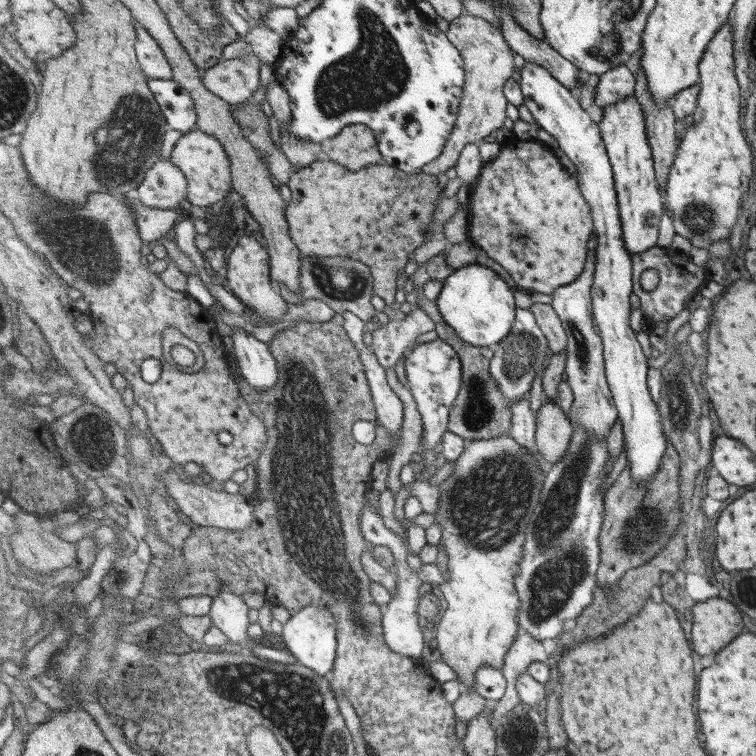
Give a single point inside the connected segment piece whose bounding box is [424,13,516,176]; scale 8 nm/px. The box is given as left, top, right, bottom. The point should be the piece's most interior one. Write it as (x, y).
(490, 62)

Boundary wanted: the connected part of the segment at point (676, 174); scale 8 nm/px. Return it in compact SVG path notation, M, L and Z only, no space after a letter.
M729 21L722 24L721 29L712 38L712 44L704 54L700 64L701 87L698 105L693 114L694 121L686 127L686 133L680 141L680 147L673 163L670 175L665 184L667 207L672 211L676 234L690 241L692 246L703 248L709 252L711 245L722 238L727 238L731 226L737 220L739 202L745 192L717 192L717 190L747 190L749 178L753 174L751 150L747 148L741 128L739 128L739 88L733 76L732 28Z

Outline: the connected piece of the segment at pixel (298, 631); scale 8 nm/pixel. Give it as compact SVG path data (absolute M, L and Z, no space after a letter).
M309 605L291 615L281 633L284 644L305 666L317 674L328 677L336 666L338 657L338 622L336 616L325 607Z

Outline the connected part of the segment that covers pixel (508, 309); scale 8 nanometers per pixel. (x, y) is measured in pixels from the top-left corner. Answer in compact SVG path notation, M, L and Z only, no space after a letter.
M478 263L465 265L443 282L437 297L440 311L464 341L475 346L494 348L512 333L516 322L517 302L511 286L487 266Z

